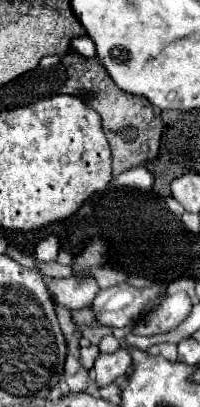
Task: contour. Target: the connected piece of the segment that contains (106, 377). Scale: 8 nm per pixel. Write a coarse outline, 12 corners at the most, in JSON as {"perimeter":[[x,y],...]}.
{"perimeter":[[123,348],[99,354],[95,360],[95,384],[113,384],[131,366]]}

